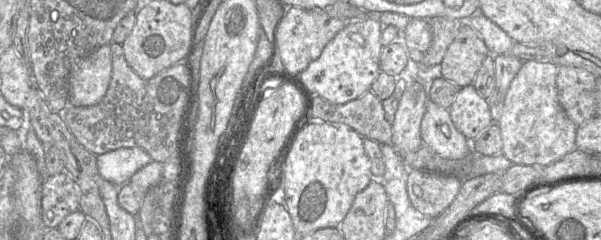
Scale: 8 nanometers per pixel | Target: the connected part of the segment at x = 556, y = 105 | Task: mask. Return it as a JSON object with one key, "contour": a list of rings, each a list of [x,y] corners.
{"contour":[[[523,61],[506,94],[502,115],[498,121],[503,141],[502,154],[516,165],[548,166],[576,149],[577,125],[572,122],[558,99],[558,65],[553,62]]]}

